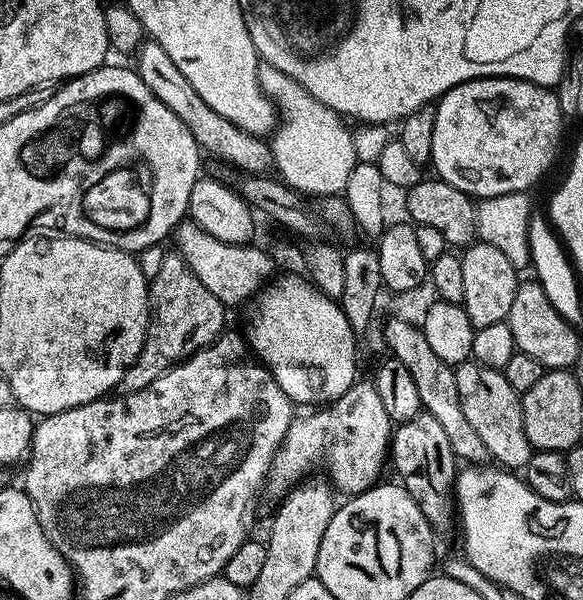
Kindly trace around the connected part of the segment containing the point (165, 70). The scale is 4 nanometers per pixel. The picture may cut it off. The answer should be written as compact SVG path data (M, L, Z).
M153 42L143 43L136 59L138 59L138 66L136 65L138 77L146 83L148 90L152 90L152 94L157 100L164 102L164 106L168 106L168 110L172 110L172 114L176 114L183 120L203 153L211 152L216 159L223 160L224 163L231 164L232 167L239 168L242 172L250 172L246 174L254 178L261 177L265 173L262 171L269 164L271 167L272 160L268 155L267 141L240 131L235 124L228 123L209 108L196 94L196 90L192 90L192 84L188 82L188 78L184 78L184 74L180 74L176 62L172 62L172 58L168 58L164 46Z

